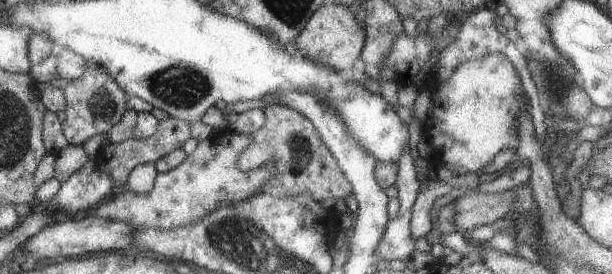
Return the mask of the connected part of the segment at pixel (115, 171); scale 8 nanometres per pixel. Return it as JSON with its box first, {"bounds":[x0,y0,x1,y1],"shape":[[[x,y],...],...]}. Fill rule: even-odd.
{"bounds":[93,118,189,195],"shape":[[[175,118],[162,119],[159,121],[156,131],[147,139],[136,140],[129,138],[117,143],[108,141],[96,155],[94,155],[93,163],[100,170],[104,171],[113,180],[113,189],[110,195],[116,191],[123,189],[128,173],[139,164],[154,164],[159,158],[167,155],[171,150],[181,148],[181,144],[189,139],[189,125]]]}

